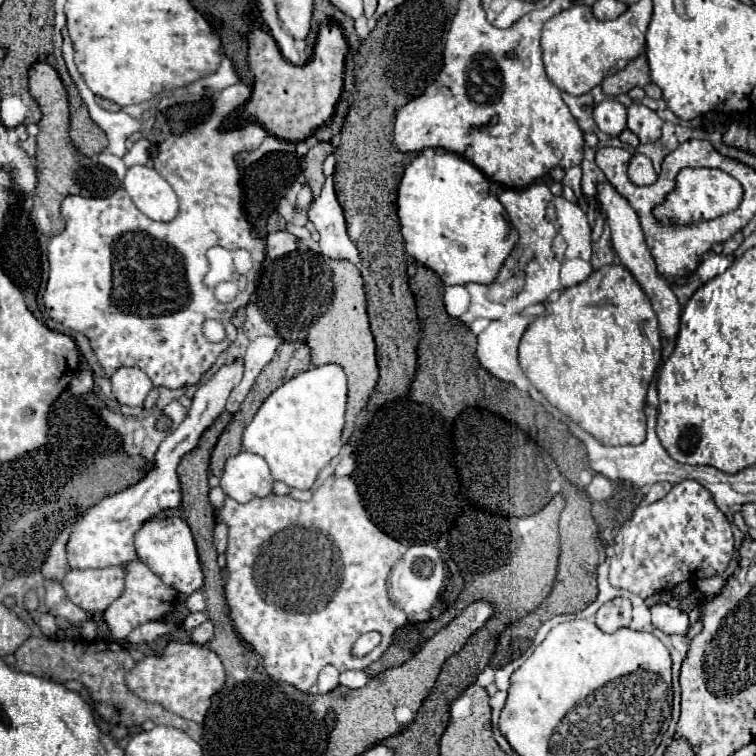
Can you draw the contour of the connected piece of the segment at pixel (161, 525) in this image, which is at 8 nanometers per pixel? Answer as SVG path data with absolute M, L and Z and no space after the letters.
M164 516L164 518L152 518L144 522L144 526L136 532L134 542L136 542L136 552L140 560L144 560L146 566L150 566L152 572L164 580L164 584L176 588L180 598L186 598L194 590L202 588L204 578L202 578L196 544L194 544L190 526L180 516Z

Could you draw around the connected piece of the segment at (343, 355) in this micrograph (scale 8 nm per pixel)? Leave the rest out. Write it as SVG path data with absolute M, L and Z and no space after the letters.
M292 252L264 262L256 296L264 320L274 324L274 330L282 340L304 340L310 348L314 366L336 362L344 368L348 376L348 408L342 440L348 442L356 428L357 416L366 408L368 396L378 380L374 338L368 326L360 270L348 260L332 260L312 252L304 256Z

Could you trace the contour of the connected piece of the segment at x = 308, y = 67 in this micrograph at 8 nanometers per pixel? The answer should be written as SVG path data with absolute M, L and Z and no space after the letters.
M328 22L320 28L316 38L314 56L304 66L294 66L282 58L276 40L258 28L248 28L248 66L254 76L252 98L240 112L240 116L260 122L270 134L282 140L300 142L308 138L316 128L326 124L342 92L344 80L344 56L348 42L342 38L342 28Z

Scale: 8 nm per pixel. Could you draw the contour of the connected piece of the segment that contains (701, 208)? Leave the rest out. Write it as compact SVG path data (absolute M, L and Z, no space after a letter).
M684 168L678 174L678 190L670 194L668 200L660 206L658 216L662 220L670 220L676 224L690 224L728 214L740 204L740 200L742 200L742 186L736 178L728 176L726 172L712 168Z

